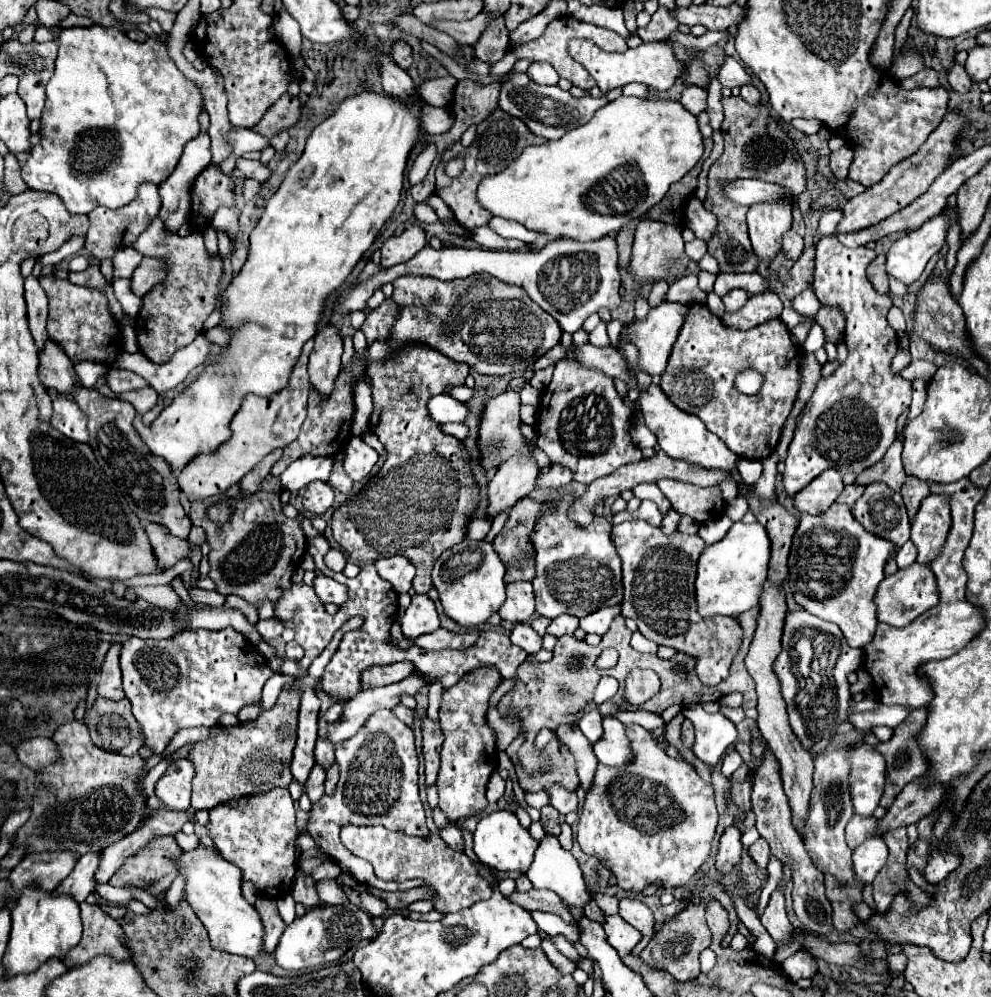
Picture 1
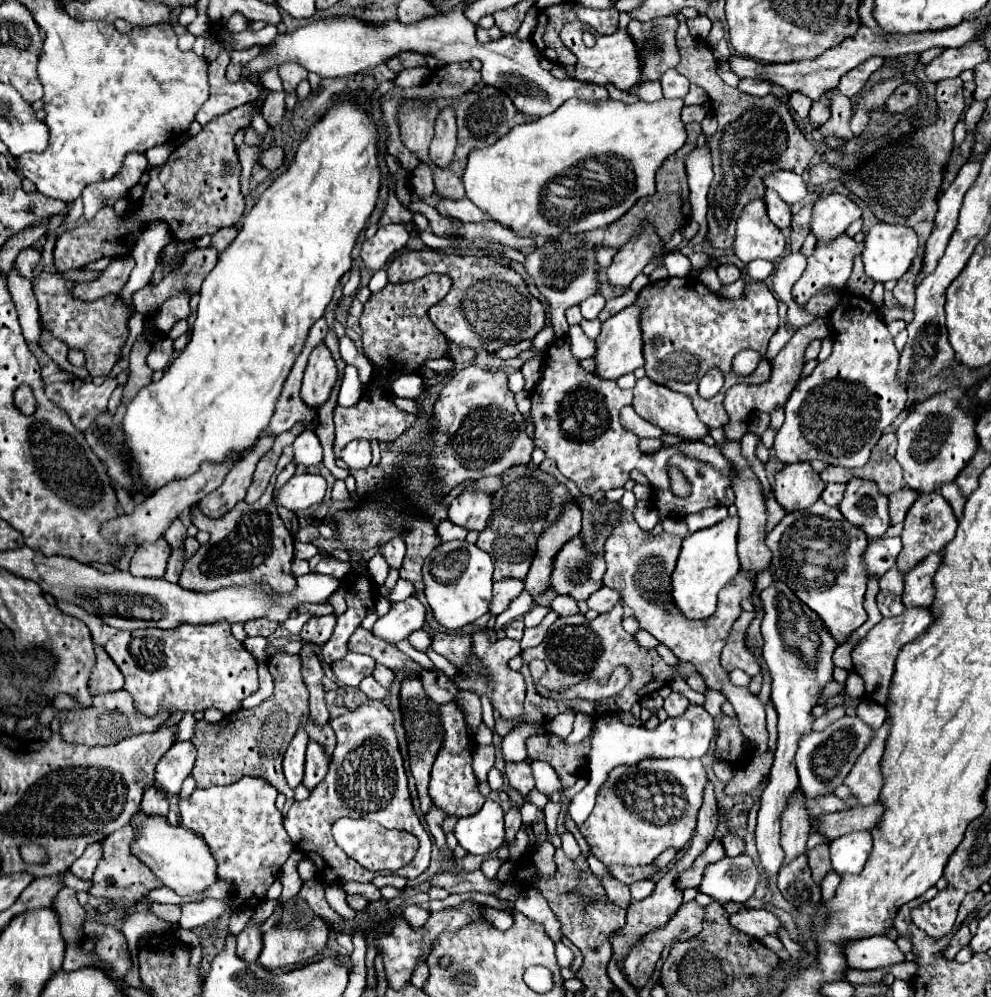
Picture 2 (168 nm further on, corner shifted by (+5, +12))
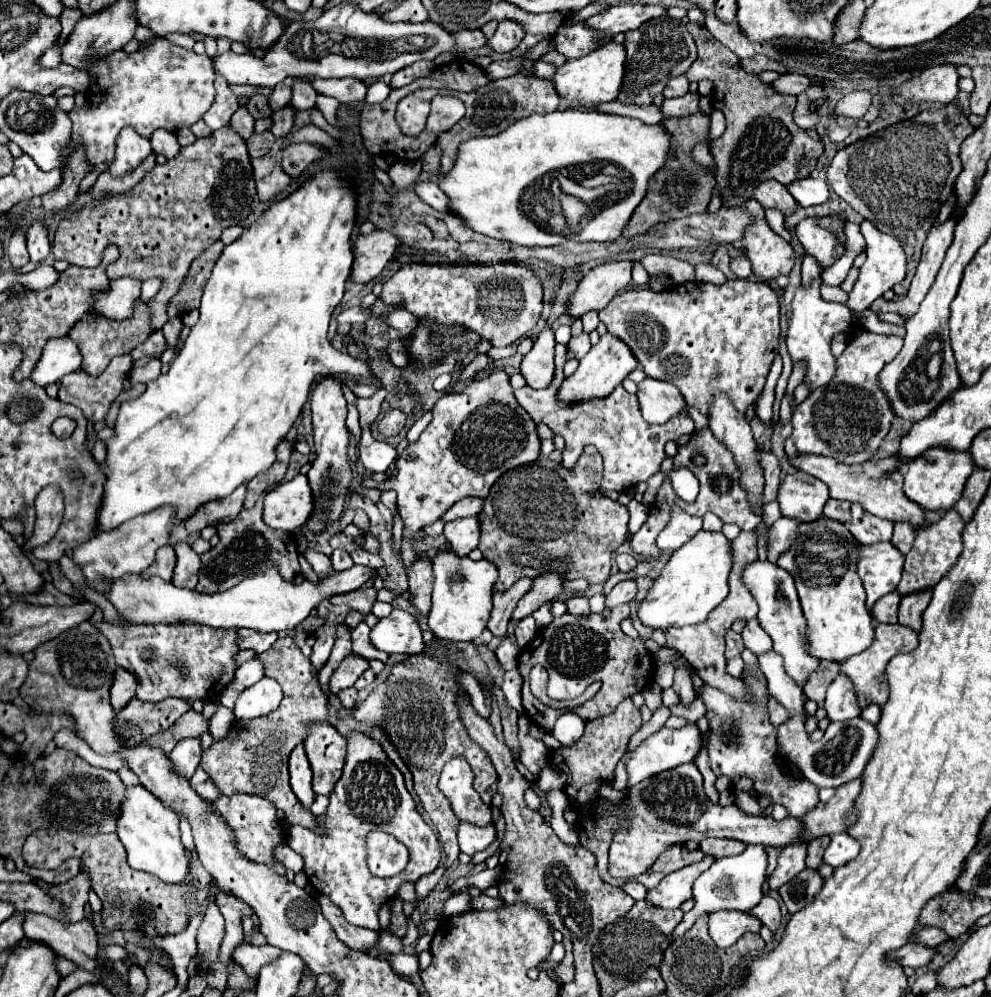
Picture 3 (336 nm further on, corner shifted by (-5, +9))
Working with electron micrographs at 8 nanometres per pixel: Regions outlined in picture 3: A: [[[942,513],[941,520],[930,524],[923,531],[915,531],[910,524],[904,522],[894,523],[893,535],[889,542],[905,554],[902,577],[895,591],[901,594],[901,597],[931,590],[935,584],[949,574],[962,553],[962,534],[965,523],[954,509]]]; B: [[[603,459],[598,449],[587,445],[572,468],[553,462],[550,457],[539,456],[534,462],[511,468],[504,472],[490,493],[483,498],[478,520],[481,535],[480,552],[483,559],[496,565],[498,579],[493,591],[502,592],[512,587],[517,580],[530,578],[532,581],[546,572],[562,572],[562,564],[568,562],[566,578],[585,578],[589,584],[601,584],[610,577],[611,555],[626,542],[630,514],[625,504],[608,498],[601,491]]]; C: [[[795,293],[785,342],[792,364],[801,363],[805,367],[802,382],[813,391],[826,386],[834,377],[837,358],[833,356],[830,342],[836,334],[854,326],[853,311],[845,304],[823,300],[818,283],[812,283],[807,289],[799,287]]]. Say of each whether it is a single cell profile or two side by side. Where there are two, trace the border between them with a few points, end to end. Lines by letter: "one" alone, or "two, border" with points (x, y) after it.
A: two, border (915, 531), (913, 543), (907, 555)
B: one
C: one

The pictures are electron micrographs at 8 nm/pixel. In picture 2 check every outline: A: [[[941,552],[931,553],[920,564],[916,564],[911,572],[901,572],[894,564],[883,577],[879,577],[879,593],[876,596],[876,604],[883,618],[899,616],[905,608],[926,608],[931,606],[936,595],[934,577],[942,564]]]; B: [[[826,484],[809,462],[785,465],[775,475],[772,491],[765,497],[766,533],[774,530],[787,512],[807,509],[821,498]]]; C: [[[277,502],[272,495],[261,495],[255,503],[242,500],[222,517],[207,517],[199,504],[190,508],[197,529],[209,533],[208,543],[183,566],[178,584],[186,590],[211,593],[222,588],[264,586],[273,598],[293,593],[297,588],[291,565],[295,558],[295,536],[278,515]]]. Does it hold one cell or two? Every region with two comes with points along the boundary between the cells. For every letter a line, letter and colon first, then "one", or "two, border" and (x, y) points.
A: two, border (907, 572), (900, 598), (905, 607)
B: two, border (772, 489), (772, 496), (786, 512)
C: one

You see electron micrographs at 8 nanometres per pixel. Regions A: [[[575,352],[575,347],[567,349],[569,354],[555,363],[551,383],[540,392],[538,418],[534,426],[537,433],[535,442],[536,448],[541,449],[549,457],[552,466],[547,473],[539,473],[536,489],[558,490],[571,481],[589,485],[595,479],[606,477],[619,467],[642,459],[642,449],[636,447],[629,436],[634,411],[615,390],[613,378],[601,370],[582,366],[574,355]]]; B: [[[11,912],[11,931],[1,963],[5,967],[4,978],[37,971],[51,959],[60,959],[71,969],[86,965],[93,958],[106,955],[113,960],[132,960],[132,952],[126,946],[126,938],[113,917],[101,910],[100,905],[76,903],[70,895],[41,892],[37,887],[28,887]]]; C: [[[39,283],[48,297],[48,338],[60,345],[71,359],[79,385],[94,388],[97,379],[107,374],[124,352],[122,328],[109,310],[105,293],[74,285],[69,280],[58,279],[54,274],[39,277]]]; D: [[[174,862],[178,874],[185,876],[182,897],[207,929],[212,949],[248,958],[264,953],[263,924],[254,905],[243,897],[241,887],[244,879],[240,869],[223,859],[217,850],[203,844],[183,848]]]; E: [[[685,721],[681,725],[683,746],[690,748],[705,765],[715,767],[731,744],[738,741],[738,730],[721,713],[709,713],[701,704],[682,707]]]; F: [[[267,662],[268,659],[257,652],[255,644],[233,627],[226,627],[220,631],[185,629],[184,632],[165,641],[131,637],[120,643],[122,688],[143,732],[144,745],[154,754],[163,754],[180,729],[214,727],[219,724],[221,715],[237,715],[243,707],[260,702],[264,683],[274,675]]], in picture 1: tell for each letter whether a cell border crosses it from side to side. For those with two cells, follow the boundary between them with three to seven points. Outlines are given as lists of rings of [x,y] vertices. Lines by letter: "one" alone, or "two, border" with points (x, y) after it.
A: two, border (552, 465), (562, 464), (571, 473), (572, 480)
B: two, border (80, 904), (78, 911), (81, 922), (81, 935), (63, 961)
C: two, border (74, 364), (85, 359), (92, 360), (100, 362), (108, 369)
D: one
E: two, border (685, 718), (692, 724), (693, 728), (693, 741), (690, 747)
F: one

